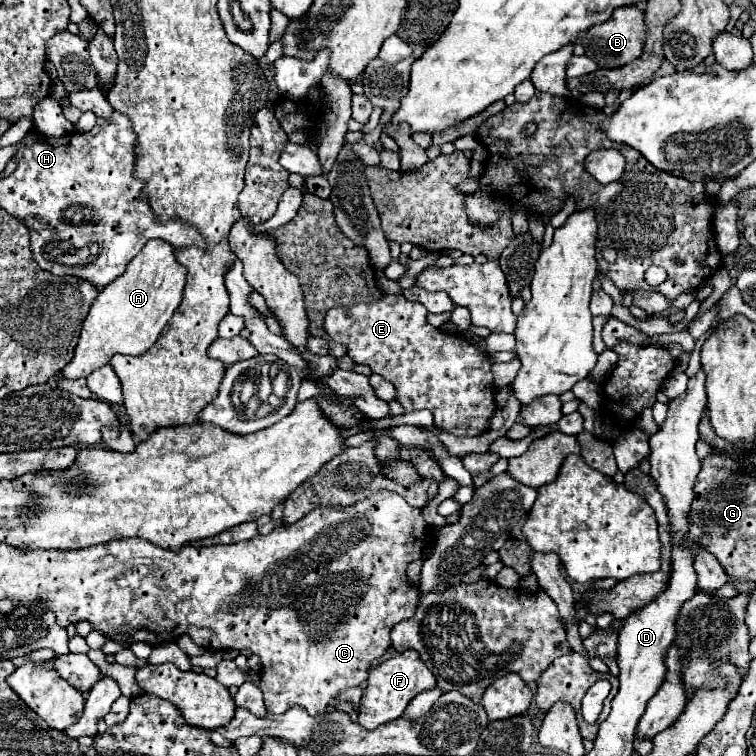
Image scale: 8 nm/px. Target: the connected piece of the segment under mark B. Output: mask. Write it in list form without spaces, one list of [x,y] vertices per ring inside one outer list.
[[[621,6],[615,8],[611,18],[603,24],[597,24],[593,28],[589,28],[583,36],[581,36],[581,44],[585,48],[585,56],[589,56],[591,60],[597,62],[599,68],[621,68],[633,60],[637,60],[643,54],[643,44],[645,44],[645,6]]]

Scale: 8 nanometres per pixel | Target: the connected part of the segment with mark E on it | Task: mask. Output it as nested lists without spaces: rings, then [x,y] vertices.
[[[383,294],[381,300],[371,304],[355,304],[349,308],[333,308],[325,316],[325,330],[333,342],[347,348],[353,362],[369,366],[375,374],[389,380],[397,394],[395,400],[403,406],[403,414],[427,408],[433,414],[433,424],[455,436],[481,436],[491,430],[491,418],[495,416],[495,384],[491,374],[491,358],[481,352],[477,344],[467,340],[463,334],[443,332],[433,328],[425,320],[427,310],[423,304],[405,300],[403,294]]]

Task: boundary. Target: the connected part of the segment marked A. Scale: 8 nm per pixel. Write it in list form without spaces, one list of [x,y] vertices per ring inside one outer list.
[[[149,240],[133,262],[129,262],[125,274],[105,286],[93,300],[89,316],[83,322],[75,356],[59,372],[59,376],[75,380],[109,364],[113,354],[139,356],[147,352],[157,342],[173,312],[179,308],[185,276],[185,268],[175,260],[175,248],[163,240]]]

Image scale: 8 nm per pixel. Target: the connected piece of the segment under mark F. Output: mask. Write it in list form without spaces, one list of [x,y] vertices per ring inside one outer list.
[[[405,650],[403,654],[397,654],[397,656],[389,658],[389,660],[385,660],[377,668],[371,668],[367,684],[369,686],[367,686],[365,694],[363,694],[363,702],[361,702],[361,708],[359,708],[359,720],[357,722],[367,730],[375,730],[381,724],[397,720],[403,714],[403,710],[407,708],[407,704],[417,694],[421,694],[423,690],[433,688],[435,686],[435,676],[421,662],[417,652]]]

